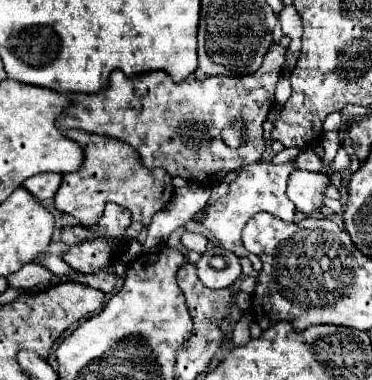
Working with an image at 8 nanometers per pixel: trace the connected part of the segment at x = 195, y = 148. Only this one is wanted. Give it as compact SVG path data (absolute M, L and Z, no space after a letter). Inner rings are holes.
M272 45L270 51L264 57L262 67L248 75L248 77L206 77L204 81L198 81L194 77L174 83L166 73L142 73L134 79L128 79L122 71L112 71L108 77L108 87L98 91L96 95L74 95L70 99L70 105L58 115L58 129L82 129L92 135L108 135L114 139L120 139L136 149L140 155L140 161L144 167L154 169L162 167L172 177L184 177L190 183L202 183L214 187L220 183L230 171L238 167L246 167L250 163L256 163L262 159L264 153L264 131L262 123L268 115L268 111L274 105L274 89L282 75L286 61L286 49L282 45ZM238 117L246 119L246 143L240 149L230 149L224 145L220 131L228 127Z

